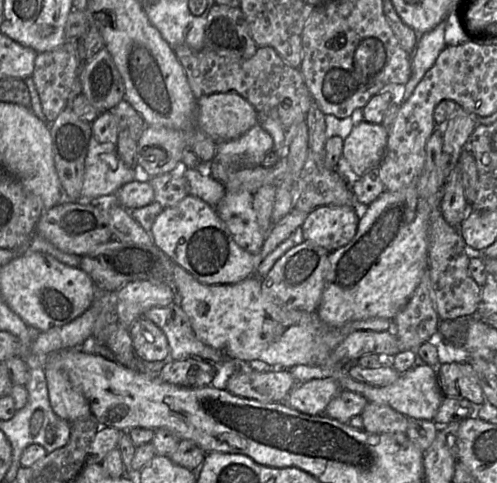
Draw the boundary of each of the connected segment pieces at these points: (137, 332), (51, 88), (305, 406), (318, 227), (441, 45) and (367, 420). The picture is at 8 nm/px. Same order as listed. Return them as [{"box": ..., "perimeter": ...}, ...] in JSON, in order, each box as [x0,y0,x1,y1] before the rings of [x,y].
[{"box":[128,318,169,361],"perimeter":[[[140,318],[128,328],[135,355],[141,361],[169,361],[169,345],[163,331],[152,321]]]},{"box":[31,40,79,123],"perimeter":[[[76,40],[66,41],[55,50],[38,53],[35,58],[31,78],[47,123],[52,123],[66,107],[79,69]]]},{"box":[285,378,341,416],"perimeter":[[[334,378],[313,379],[299,383],[288,394],[285,403],[288,407],[303,414],[316,416],[324,414],[329,402],[341,391]]]},{"box":[299,205,361,251],"perimeter":[[[359,205],[321,206],[308,214],[299,229],[301,241],[307,241],[335,251],[348,244],[355,236],[361,212]]]},{"box":[401,20,447,103],"perimeter":[[[442,20],[432,30],[422,34],[411,55],[411,76],[404,84],[401,103],[405,102],[422,80],[425,73],[433,66],[441,51],[446,47],[444,34],[447,20]]]},{"box":[361,402,408,434],"perimeter":[[[368,402],[361,413],[364,431],[375,434],[406,434],[408,418],[393,408]]]}]

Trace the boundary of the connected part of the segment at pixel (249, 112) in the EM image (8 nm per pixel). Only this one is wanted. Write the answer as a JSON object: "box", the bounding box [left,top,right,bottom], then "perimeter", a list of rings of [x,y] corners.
{"box":[196,91,258,143],"perimeter":[[[234,91],[197,100],[196,123],[216,143],[236,139],[258,124],[258,113]]]}

